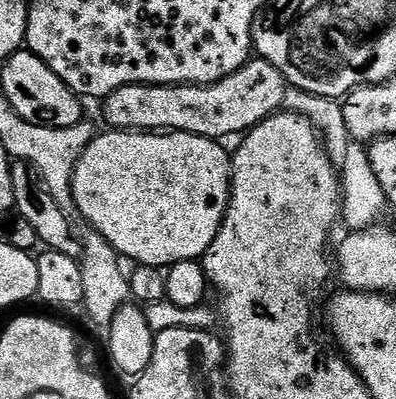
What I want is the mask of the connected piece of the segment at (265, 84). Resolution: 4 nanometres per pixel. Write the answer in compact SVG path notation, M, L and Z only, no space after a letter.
M251 59L240 71L211 85L125 85L109 93L101 105L110 124L107 126L114 131L169 131L211 139L237 138L279 112L286 102L287 88L281 71L272 63Z

